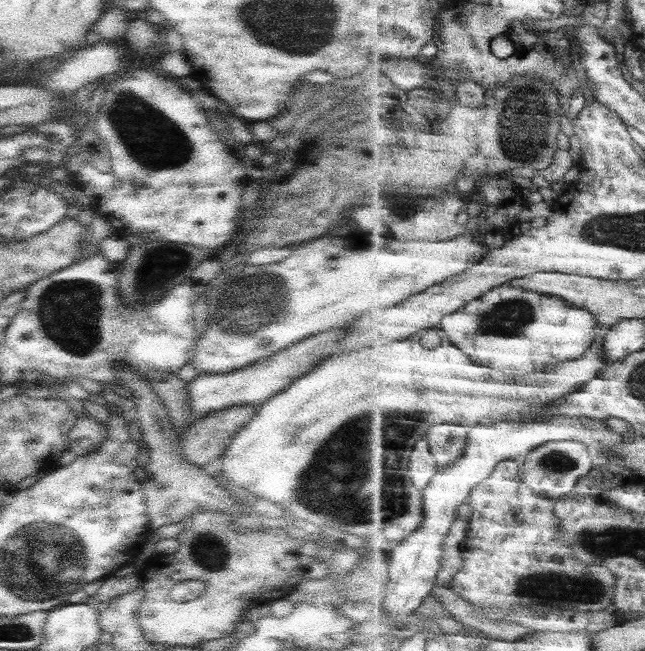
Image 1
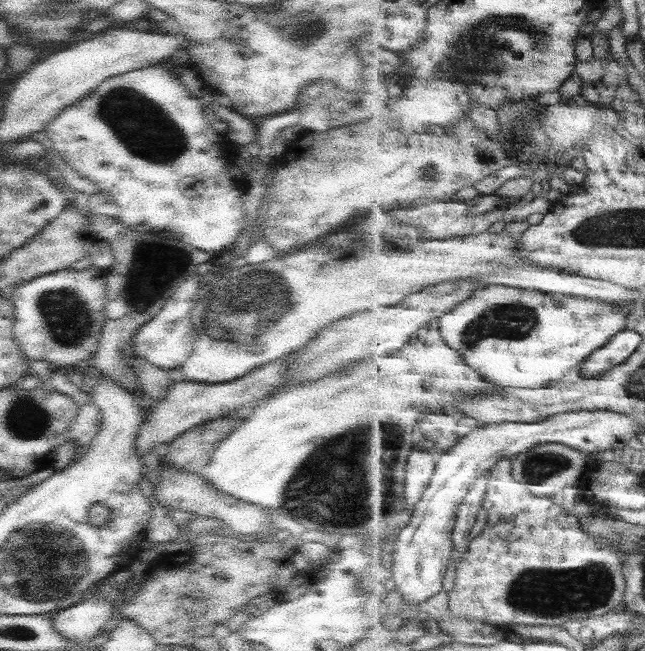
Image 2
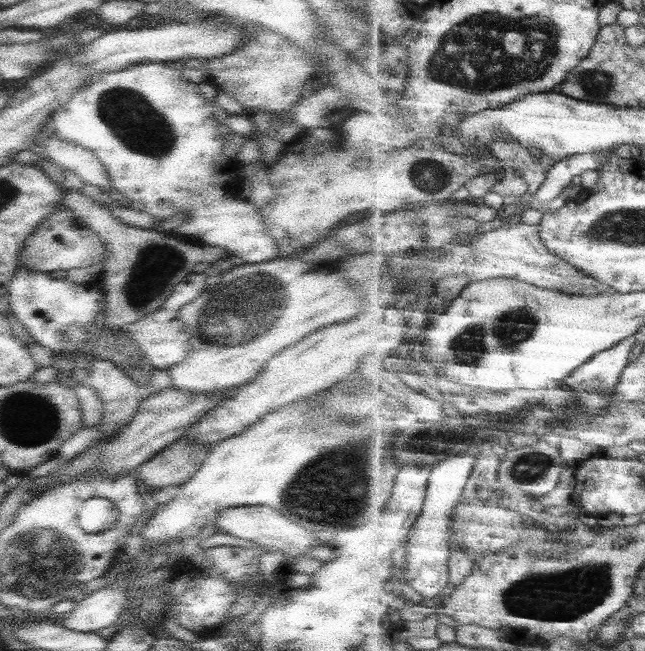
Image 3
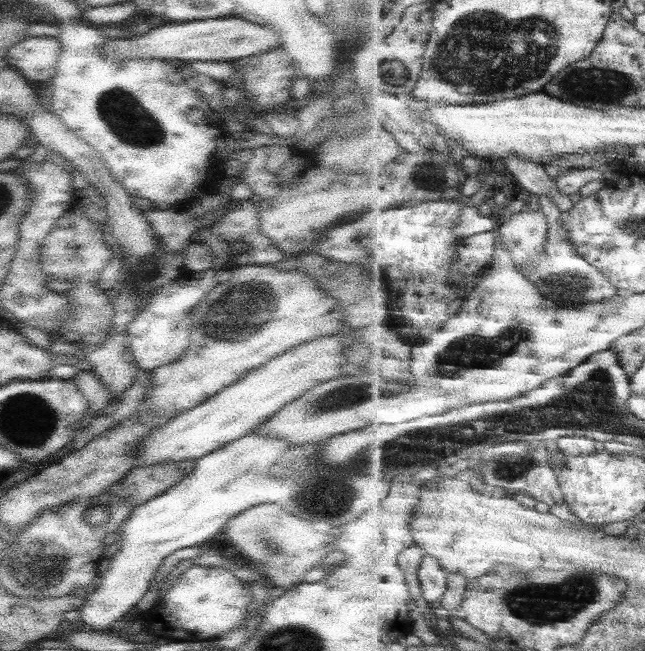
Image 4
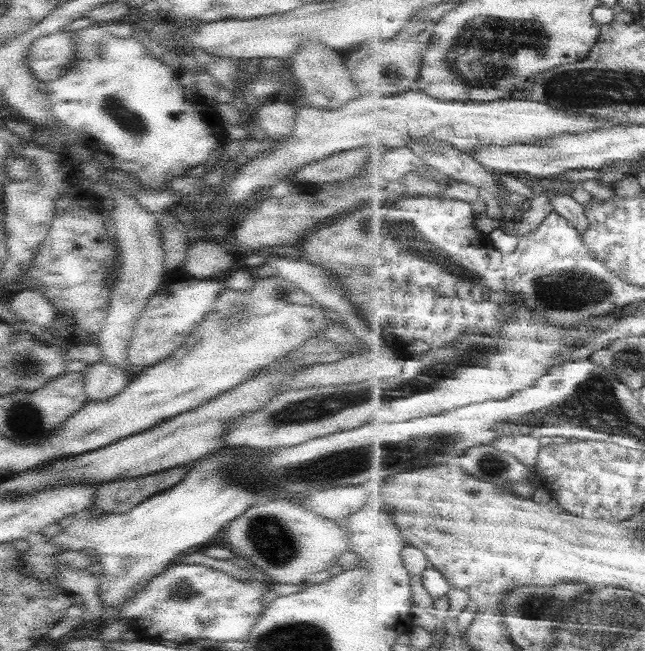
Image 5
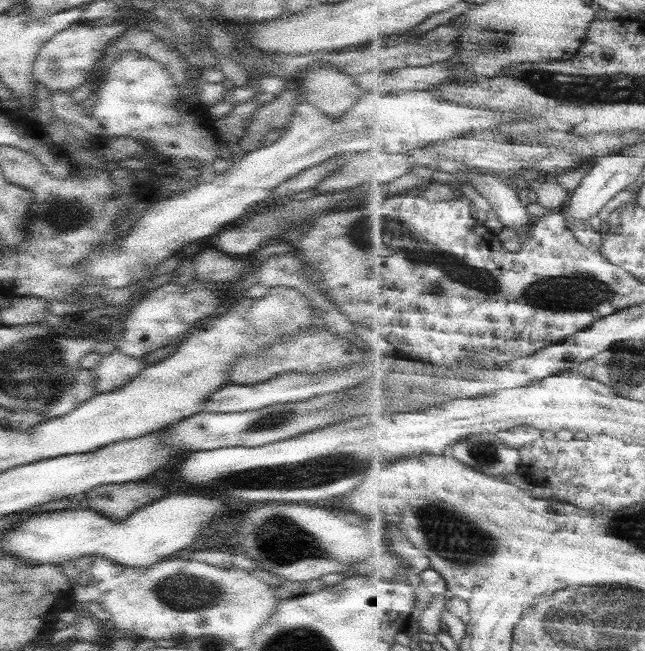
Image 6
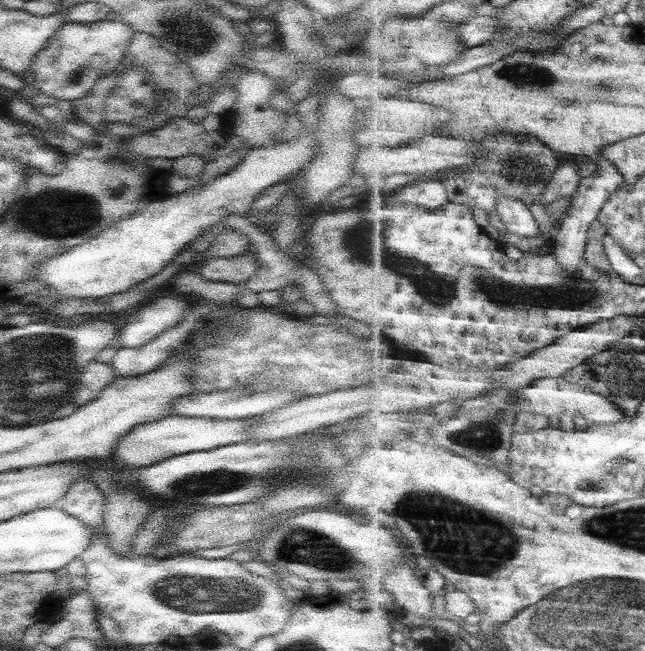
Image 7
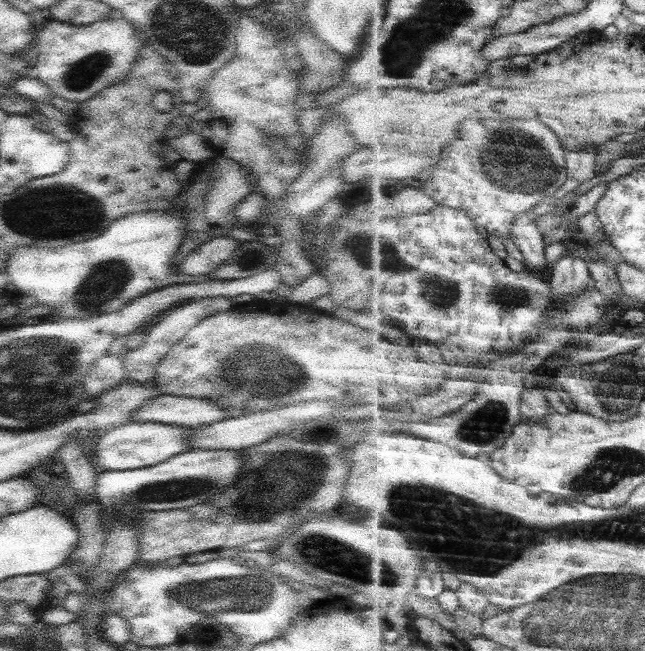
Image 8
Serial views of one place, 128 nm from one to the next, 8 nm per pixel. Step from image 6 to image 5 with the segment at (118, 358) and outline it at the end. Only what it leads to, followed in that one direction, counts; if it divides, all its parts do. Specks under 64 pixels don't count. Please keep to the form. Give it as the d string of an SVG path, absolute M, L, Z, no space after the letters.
M98 361L86 365L83 373L84 391L89 401L107 400L119 394L129 380L127 369L117 369L113 365L105 365Z

